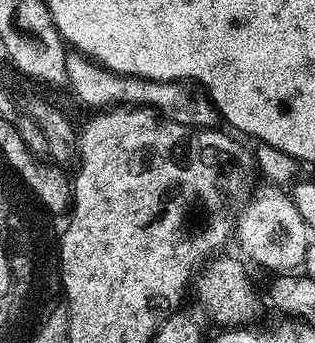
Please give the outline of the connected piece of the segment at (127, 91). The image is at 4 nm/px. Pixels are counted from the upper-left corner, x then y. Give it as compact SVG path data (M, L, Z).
M79 52L67 55L66 85L87 106L91 108L115 108L120 104L132 106L149 106L175 122L181 122L192 128L211 128L216 125L217 111L211 99L202 89L182 81L159 82L145 78L135 78L128 74L115 74L112 70L104 70L98 62Z

